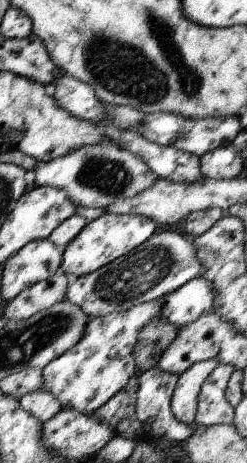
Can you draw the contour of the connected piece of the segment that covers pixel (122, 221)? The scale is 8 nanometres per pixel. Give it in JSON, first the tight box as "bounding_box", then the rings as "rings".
{"bounding_box":[59,214,156,279],"rings":[[[104,214],[87,223],[87,226],[67,244],[59,271],[72,279],[92,273],[143,244],[155,232],[156,224],[154,220],[139,215]]]}

